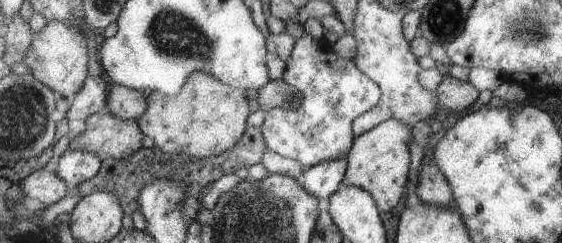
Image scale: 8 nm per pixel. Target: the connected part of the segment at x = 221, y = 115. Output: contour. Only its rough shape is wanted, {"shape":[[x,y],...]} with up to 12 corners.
{"shape":[[194,72],[178,96],[112,84],[107,111],[164,154],[240,143],[246,90]]}

